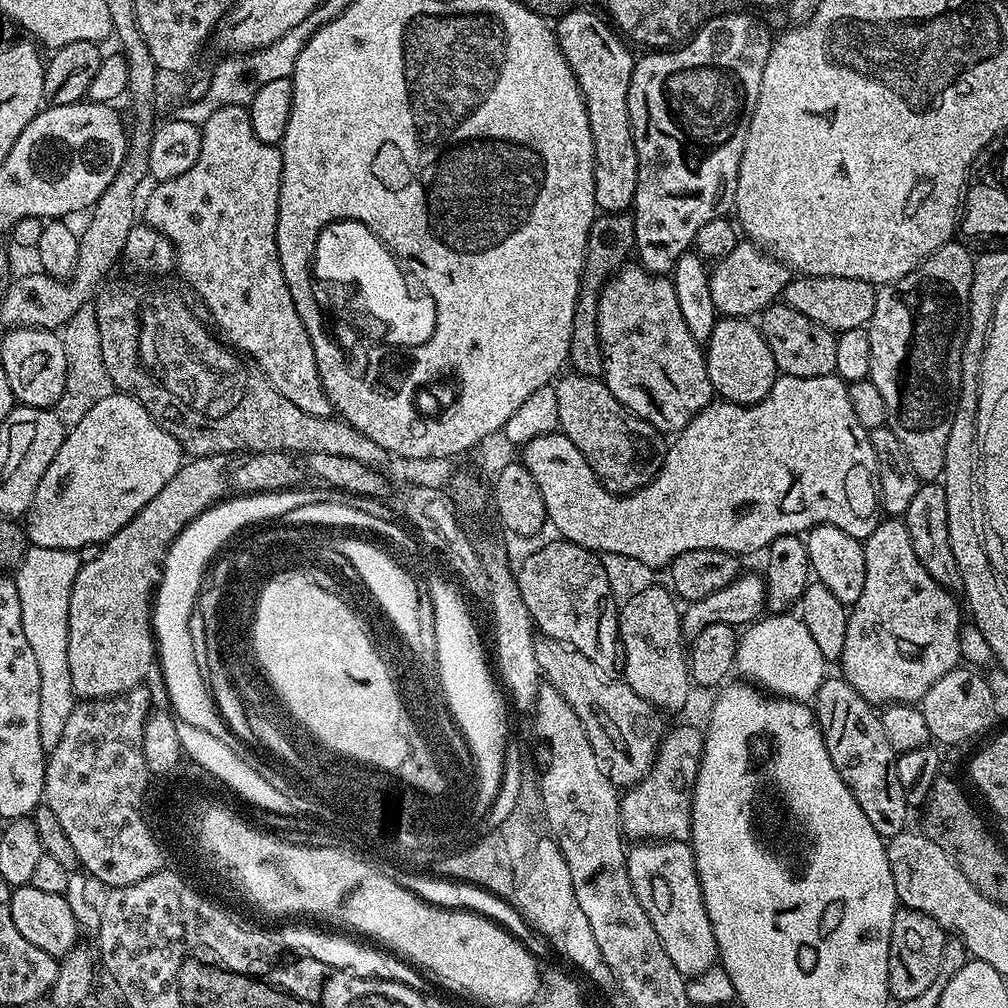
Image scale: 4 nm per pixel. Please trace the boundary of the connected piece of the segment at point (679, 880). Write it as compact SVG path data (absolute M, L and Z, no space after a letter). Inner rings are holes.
M683 840L636 842L627 849L627 853L628 873L630 882L634 886L634 894L638 898L638 902L642 902L666 954L670 954L670 962L674 962L674 966L678 966L678 970L685 978L697 976L713 967L718 960L714 926L706 912L706 902L700 879L696 873L696 859L692 853L691 843Z

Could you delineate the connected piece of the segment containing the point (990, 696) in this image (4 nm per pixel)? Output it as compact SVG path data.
M957 666L942 674L942 678L938 678L938 682L934 682L934 686L930 686L930 690L926 690L924 697L919 700L920 713L922 718L926 718L926 730L933 741L937 740L937 745L964 744L982 735L992 723L997 723L997 693L992 693L991 686L980 676L983 675L971 667Z

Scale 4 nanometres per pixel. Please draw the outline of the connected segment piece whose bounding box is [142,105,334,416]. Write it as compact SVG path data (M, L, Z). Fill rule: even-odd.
M242 105L222 106L216 110L200 128L200 137L202 150L198 150L198 162L194 162L186 174L159 181L155 185L156 189L149 194L148 201L142 204L143 223L170 238L176 247L178 272L184 275L185 282L208 307L213 320L211 323L218 329L219 335L237 353L261 368L278 394L282 394L282 398L290 398L298 410L306 410L306 414L315 416L333 415L332 403L324 392L322 378L318 374L310 334L306 334L306 326L302 326L302 318L298 318L278 254L276 227L282 182L282 151L277 145L262 142L258 134L254 134L248 109Z

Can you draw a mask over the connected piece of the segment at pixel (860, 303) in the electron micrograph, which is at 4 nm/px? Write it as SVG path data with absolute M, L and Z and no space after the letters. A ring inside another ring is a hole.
M797 275L784 288L783 303L789 304L798 314L806 314L810 322L829 328L834 333L854 330L868 325L874 314L877 285L862 282L858 278L834 278L833 276Z

